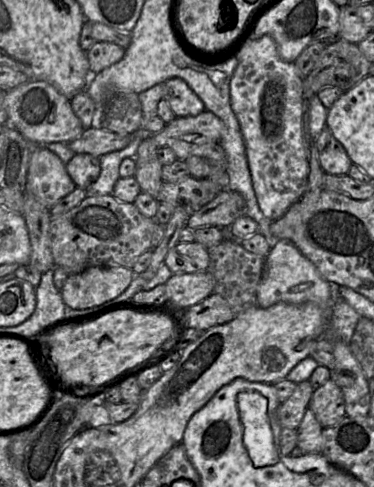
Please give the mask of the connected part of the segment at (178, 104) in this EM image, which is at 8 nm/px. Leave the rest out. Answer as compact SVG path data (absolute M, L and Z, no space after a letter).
M171 78L164 83L164 97L176 117L196 116L205 111L202 100L180 78Z

